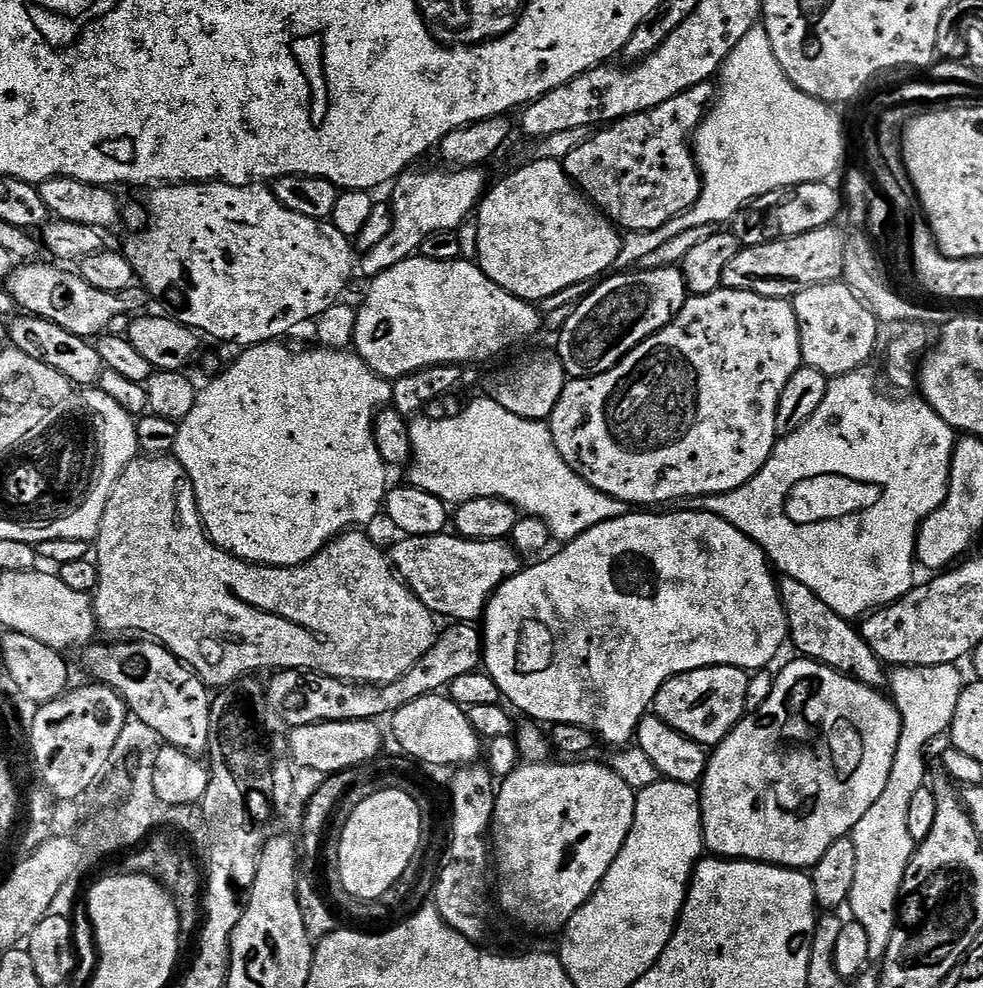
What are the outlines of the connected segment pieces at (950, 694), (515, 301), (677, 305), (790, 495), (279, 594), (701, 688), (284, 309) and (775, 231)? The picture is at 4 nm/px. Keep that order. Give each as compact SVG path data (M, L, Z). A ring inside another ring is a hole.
M942 663L934 667L892 668L887 675L888 692L900 714L898 750L880 797L850 833L856 851L856 870L860 874L854 878L848 904L852 908L851 919L866 930L870 944L868 959L872 962L883 961L890 938L898 926L898 888L893 881L891 884L888 880L871 880L864 876L864 871L875 864L880 868L899 869L910 862L914 841L906 830L907 811L910 810L911 799L927 783L926 746L951 729L958 698L966 687L960 670L955 664Z
M417 254L408 257L407 260L398 262L398 266L390 266L390 270L371 277L369 284L372 285L368 288L368 297L365 298L364 305L359 305L356 313L356 329L352 336L354 351L366 362L366 366L370 366L372 372L375 372L377 376L383 376L389 382L395 382L400 376L405 376L411 372L421 372L424 368L439 368L442 364L465 366L464 364L476 364L479 360L492 360L495 356L500 356L503 352L518 347L523 340L530 339L539 328L540 330L542 328L541 313L529 301L520 300L514 294L502 290L502 286L494 283L480 269L479 263L470 260L458 259L450 262L438 262Z
M676 266L620 270L615 274L617 276L601 279L589 295L573 307L558 331L558 355L569 377L584 380L610 371L627 352L667 326L690 295L683 271Z
M867 367L859 368L854 370L850 374L842 374L841 376L831 377L828 381L828 389L826 390L826 398L822 398L822 406L818 406L818 410L814 410L812 417L807 420L798 430L794 430L794 434L785 436L783 438L777 439L775 446L772 448L772 453L770 458L766 461L764 465L768 468L780 468L780 462L786 462L786 468L788 468L788 480L786 482L764 482L760 478L759 474L762 474L762 470L758 470L758 480L762 484L762 490L766 492L766 502L756 502L756 537L753 540L756 545L762 549L775 571L777 573L783 574L785 577L790 579L796 579L798 582L802 583L807 587L807 589L812 590L814 594L818 596L834 612L836 615L843 616L845 618L853 618L852 616L857 616L857 618L863 618L876 611L877 608L887 608L892 605L895 600L900 600L902 597L909 595L913 590L912 588L912 564L917 563L916 558L916 536L920 532L920 523L923 522L930 514L934 514L934 510L938 510L938 506L942 506L942 502L946 498L948 493L948 475L950 474L950 466L952 465L952 452L956 449L956 442L958 439L957 433L948 425L946 422L942 422L942 418L938 418L938 414L923 398L915 398L916 400L891 400L888 396L883 396L882 393L876 389L876 380L874 377L868 373L869 369Z
M165 454L163 456L141 455L132 460L124 468L123 474L118 482L112 487L109 501L102 515L102 526L98 530L94 541L94 563L98 570L99 584L96 585L94 593L94 607L96 610L96 622L101 633L113 632L113 637L124 638L127 632L141 632L141 637L151 638L166 650L173 652L183 664L188 665L209 689L219 690L251 677L252 672L268 672L273 670L303 670L305 672L318 672L321 676L329 676L338 680L347 680L357 684L389 684L430 646L434 646L438 635L437 617L410 591L408 585L396 575L395 568L387 551L384 552L367 536L364 530L349 530L341 532L314 558L310 558L305 564L299 564L293 568L267 568L265 564L250 564L246 560L239 560L237 556L231 556L223 552L216 544L208 539L208 533L204 530L202 513L196 504L196 486L190 475L189 469L184 468L175 460L175 455Z
M725 664L671 676L658 690L654 701L655 715L695 744L715 746L723 742L733 726L746 715L748 678L749 673L745 669Z
M201 182L199 184L165 184L157 187L149 202L148 208L152 211L152 220L156 229L145 236L132 236L122 245L124 256L136 272L136 279L142 285L149 297L161 300L165 304L172 319L182 322L186 327L197 333L205 332L224 344L240 344L241 349L251 348L253 344L267 344L287 337L298 322L308 322L322 314L323 311L341 299L344 287L348 284L352 272L354 276L354 244L351 239L342 234L331 222L321 222L314 218L306 218L306 214L294 214L294 210L286 210L282 202L272 193L271 187L263 183L234 186L219 182Z
M825 181L804 183L762 195L740 209L739 214L730 222L730 231L741 246L749 248L766 241L794 237L810 230L829 227L843 209L841 191L830 185L831 183Z

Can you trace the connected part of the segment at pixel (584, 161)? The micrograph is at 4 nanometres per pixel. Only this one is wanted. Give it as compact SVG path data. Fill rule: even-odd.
M699 84L670 98L670 102L662 102L662 106L654 106L645 112L601 127L593 131L591 138L582 142L582 146L570 150L568 157L562 161L564 173L617 229L625 233L658 230L658 226L666 226L666 222L670 222L675 216L681 216L686 209L694 206L694 202L698 202L702 181L690 141L713 103L713 85Z

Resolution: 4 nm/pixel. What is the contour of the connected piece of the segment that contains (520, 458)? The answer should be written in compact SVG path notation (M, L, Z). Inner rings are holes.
M487 394L470 401L457 416L431 420L428 414L421 415L408 424L408 433L412 443L412 458L406 468L407 483L434 494L449 506L459 506L474 498L505 500L516 507L517 513L546 522L553 537L557 541L560 539L560 542L578 538L586 530L602 522L622 518L630 511L630 505L618 498L610 498L610 494L602 494L565 462L554 446L552 429L545 421L518 418L518 414L510 414L506 406L498 406L498 402L494 402Z

